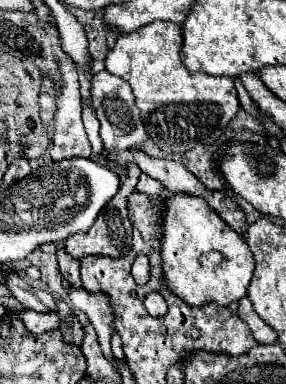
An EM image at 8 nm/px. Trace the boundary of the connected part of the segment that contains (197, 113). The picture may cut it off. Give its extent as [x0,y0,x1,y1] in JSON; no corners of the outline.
[105,21,239,153]

